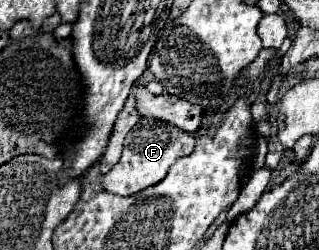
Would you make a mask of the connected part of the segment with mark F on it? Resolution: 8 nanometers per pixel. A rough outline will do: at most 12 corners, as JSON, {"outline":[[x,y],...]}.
{"outline":[[154,118],[128,132],[102,188],[132,196],[166,178],[194,136]]}

